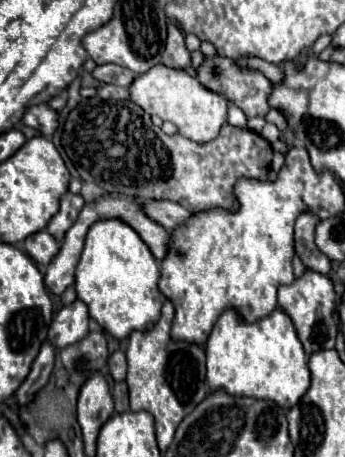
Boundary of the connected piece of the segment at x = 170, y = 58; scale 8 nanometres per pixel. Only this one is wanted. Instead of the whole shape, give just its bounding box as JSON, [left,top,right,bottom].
[162,22,190,68]

